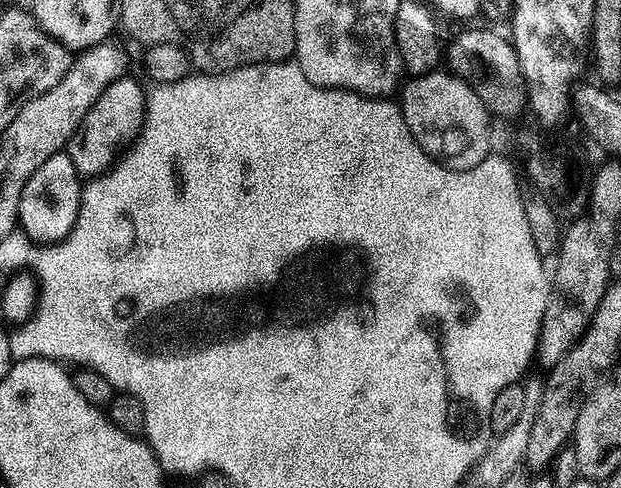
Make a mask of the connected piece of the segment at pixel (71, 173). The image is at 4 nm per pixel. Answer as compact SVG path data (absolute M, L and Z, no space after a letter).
M62 151L47 159L24 184L20 195L18 222L25 235L40 244L64 240L77 218L82 188L81 176L75 171L68 152Z

